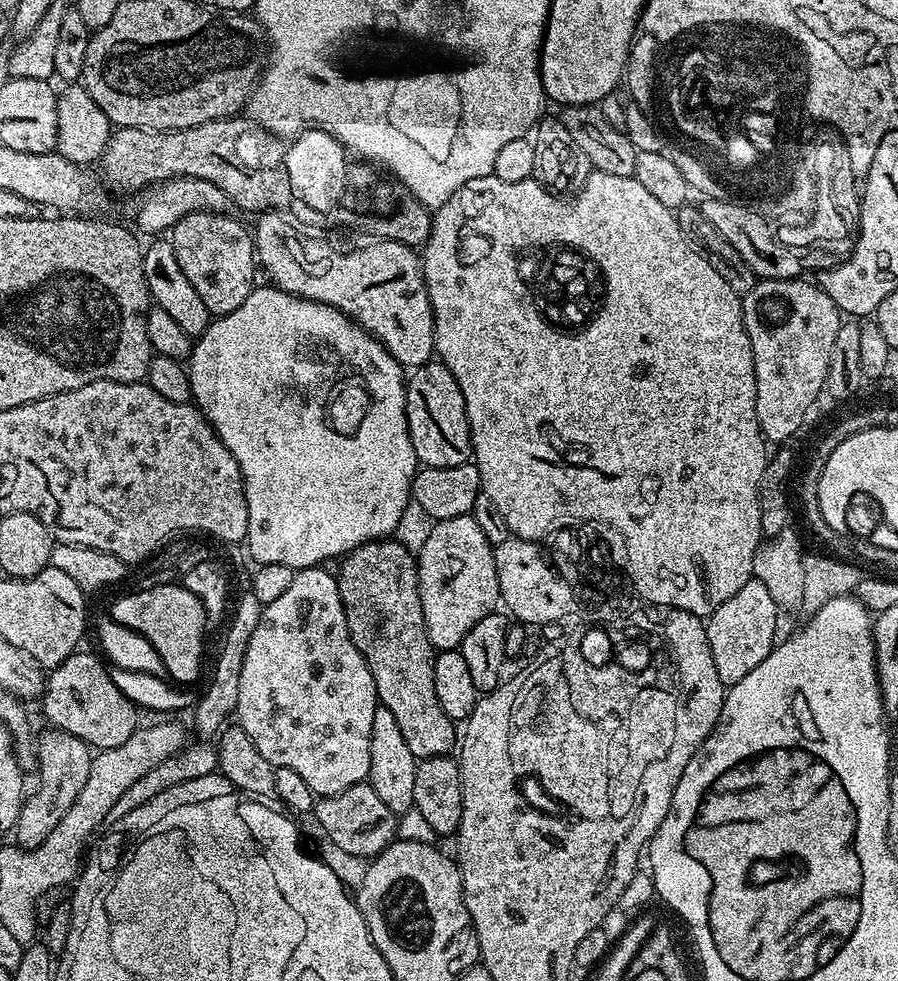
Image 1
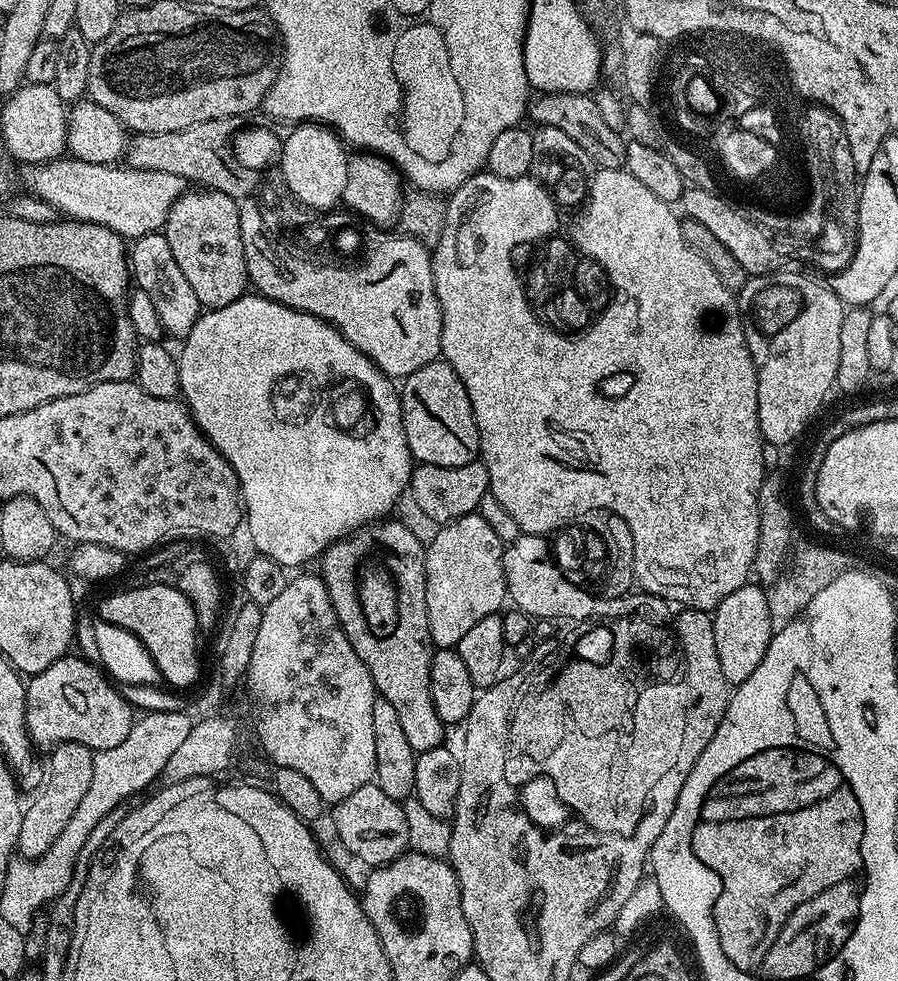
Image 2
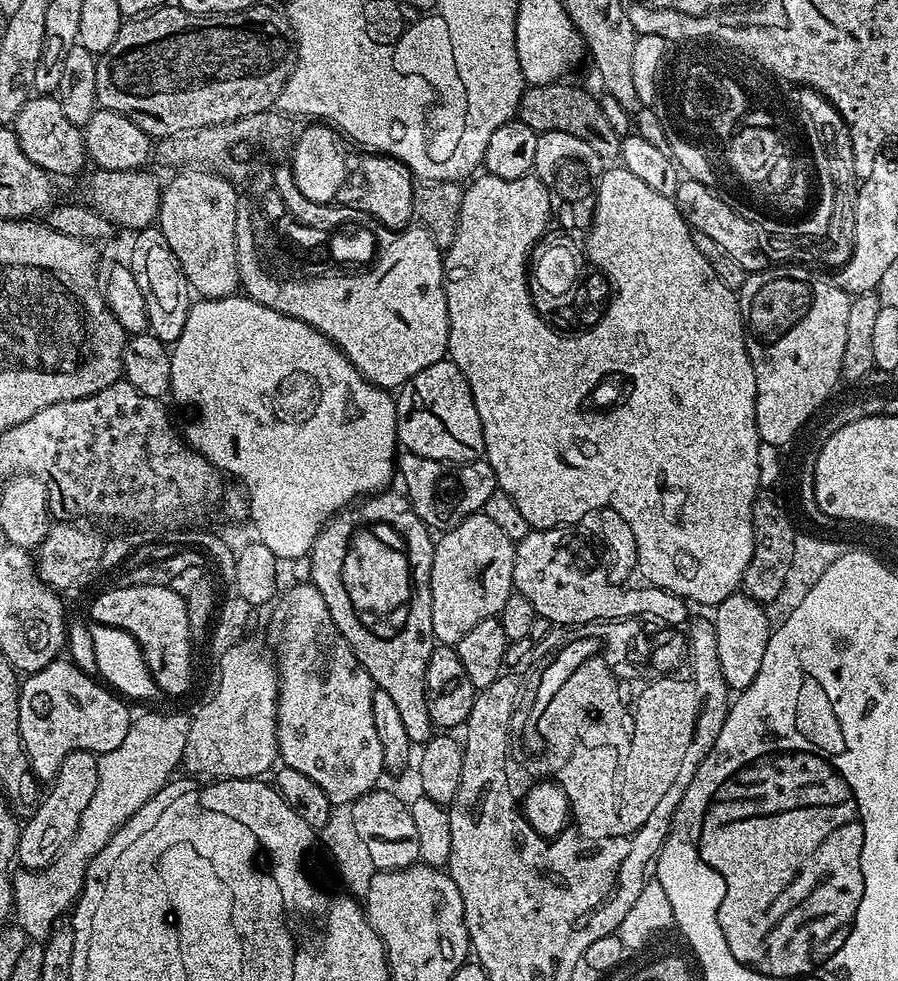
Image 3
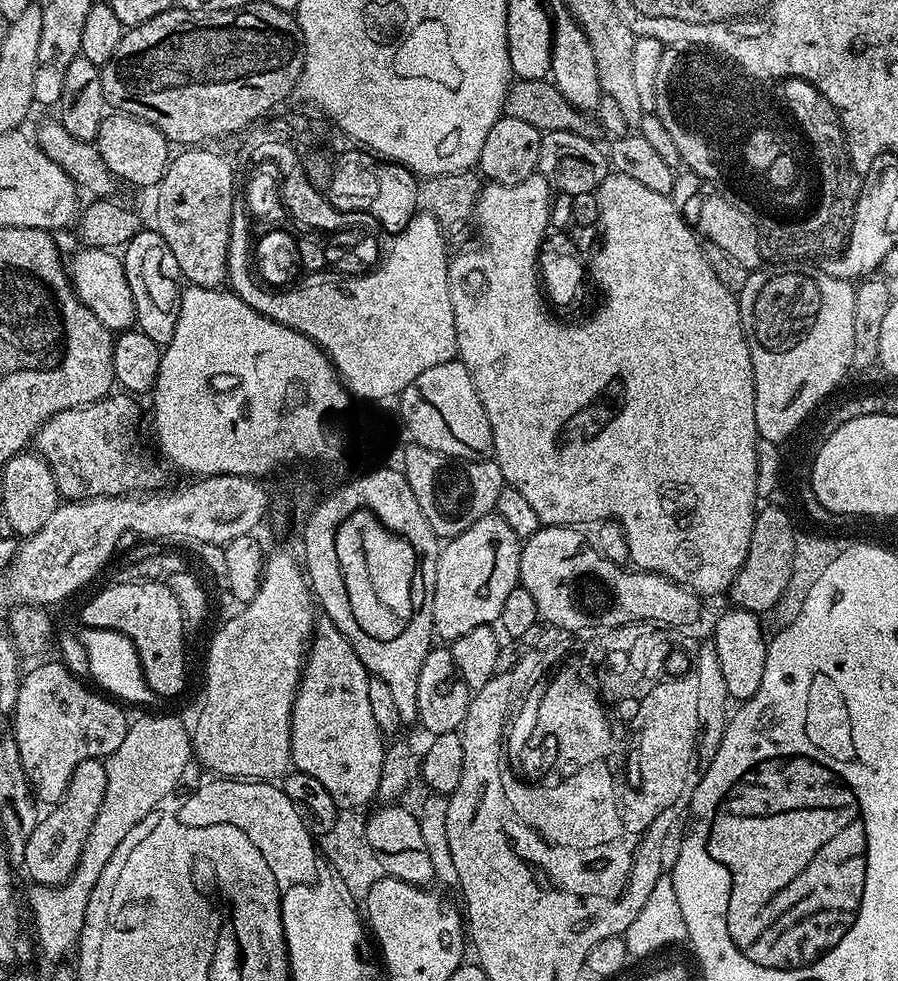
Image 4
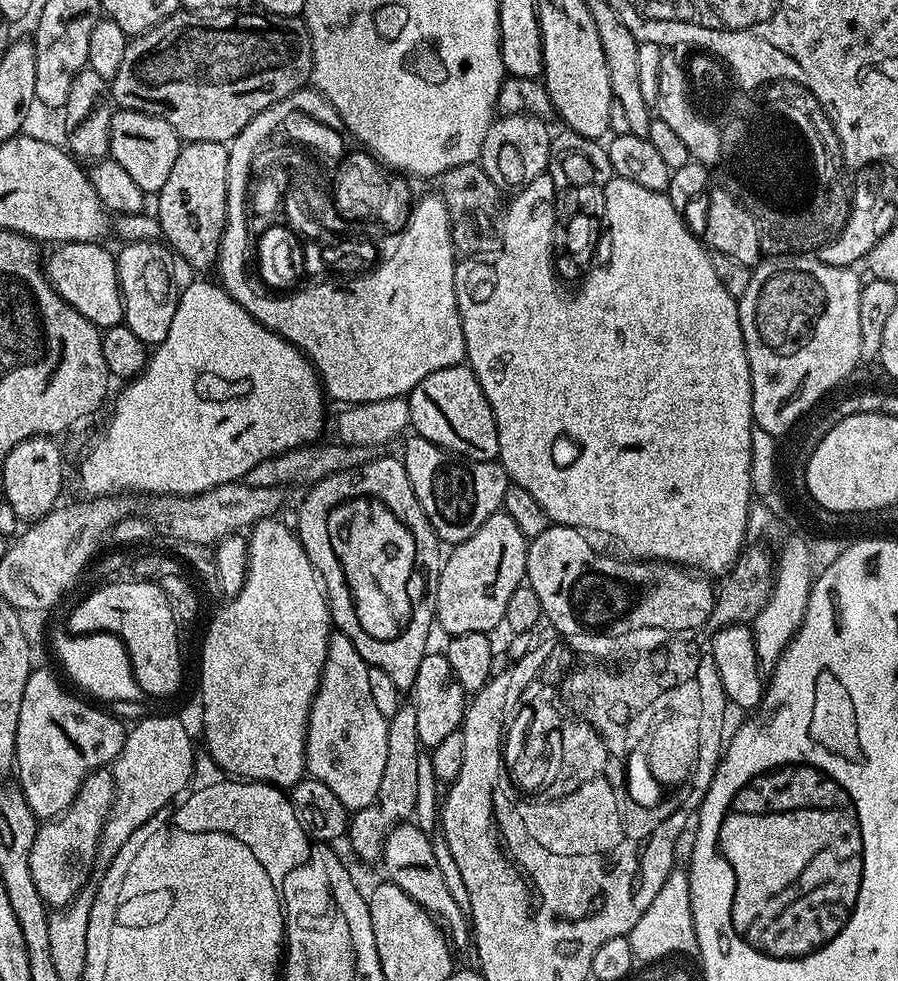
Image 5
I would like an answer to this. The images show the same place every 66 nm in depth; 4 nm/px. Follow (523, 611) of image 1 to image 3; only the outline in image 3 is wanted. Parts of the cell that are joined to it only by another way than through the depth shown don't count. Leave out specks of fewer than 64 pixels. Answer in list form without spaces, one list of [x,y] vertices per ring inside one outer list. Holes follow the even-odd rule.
[[[557,528],[529,530],[526,538],[515,541],[515,546],[512,587],[530,602],[539,619],[549,620],[554,626],[583,626],[631,618],[662,622],[685,622],[689,619],[689,605],[682,596],[651,586],[621,586],[608,580],[602,571],[582,570],[582,566],[574,566],[570,550],[562,544],[562,534]]]

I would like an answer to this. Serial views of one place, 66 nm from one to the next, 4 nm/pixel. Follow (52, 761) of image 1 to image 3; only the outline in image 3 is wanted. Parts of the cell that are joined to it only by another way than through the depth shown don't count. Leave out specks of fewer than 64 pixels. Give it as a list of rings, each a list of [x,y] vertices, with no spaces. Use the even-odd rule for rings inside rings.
[[[71,752],[62,762],[55,780],[49,790],[36,805],[35,812],[23,821],[16,858],[19,867],[24,870],[48,868],[56,863],[60,852],[74,838],[82,810],[90,806],[94,790],[98,790],[98,756],[95,752]]]

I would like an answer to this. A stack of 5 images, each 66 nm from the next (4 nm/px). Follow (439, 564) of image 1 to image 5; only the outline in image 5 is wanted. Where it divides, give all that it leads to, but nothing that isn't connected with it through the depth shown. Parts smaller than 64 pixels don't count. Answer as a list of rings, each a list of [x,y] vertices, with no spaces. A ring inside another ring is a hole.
[[[498,511],[470,538],[455,545],[452,552],[443,557],[440,577],[436,587],[435,623],[448,631],[449,637],[470,634],[471,632],[491,633],[492,628],[504,624],[506,604],[514,590],[525,583],[527,536],[518,530],[514,518]]]

